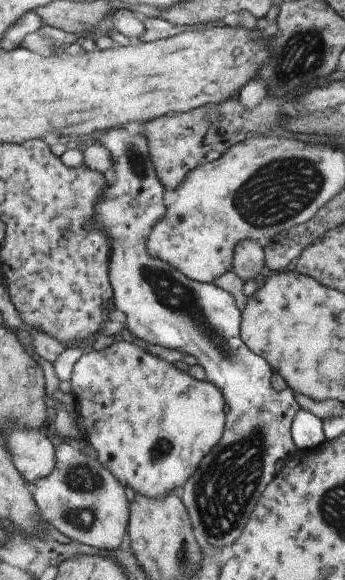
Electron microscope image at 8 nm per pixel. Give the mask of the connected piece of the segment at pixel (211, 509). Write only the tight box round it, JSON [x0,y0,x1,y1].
[89,128,299,548]

